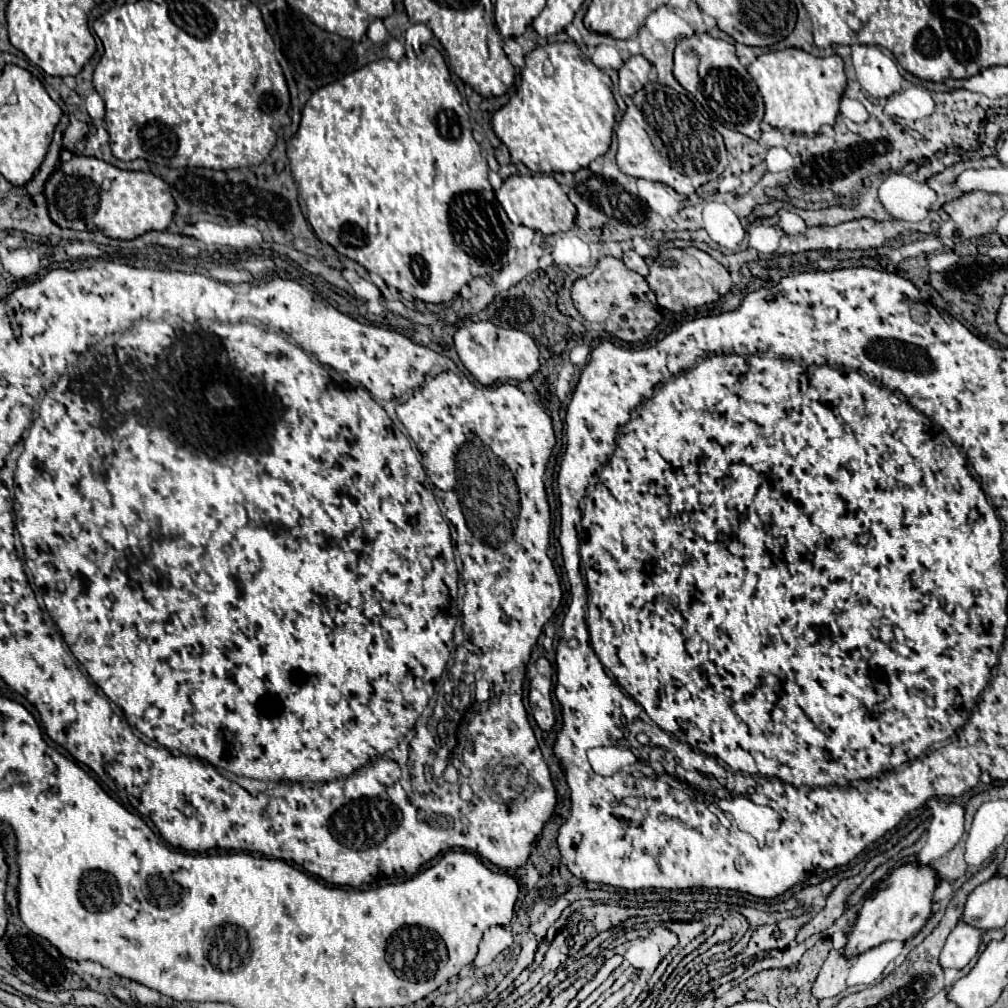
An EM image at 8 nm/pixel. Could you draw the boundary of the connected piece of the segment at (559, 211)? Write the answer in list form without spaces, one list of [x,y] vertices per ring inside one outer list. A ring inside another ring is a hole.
[[[511,175],[503,181],[495,195],[512,223],[513,215],[521,219],[521,223],[515,225],[525,225],[529,229],[541,231],[543,235],[569,231],[575,225],[577,209],[551,175]]]

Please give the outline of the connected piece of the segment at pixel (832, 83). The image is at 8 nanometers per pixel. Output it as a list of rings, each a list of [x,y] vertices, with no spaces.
[[[797,47],[769,51],[759,55],[749,73],[759,87],[765,103],[765,117],[777,129],[791,129],[795,133],[817,133],[821,125],[833,125],[839,113],[839,101],[845,91],[843,59],[839,55],[813,57]]]

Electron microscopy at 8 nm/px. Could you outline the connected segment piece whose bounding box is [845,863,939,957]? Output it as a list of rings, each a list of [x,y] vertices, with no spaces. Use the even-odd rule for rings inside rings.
[[[905,863],[893,869],[891,875],[879,881],[867,895],[859,911],[859,917],[855,921],[855,927],[849,933],[845,953],[849,957],[861,955],[871,947],[881,945],[883,941],[889,941],[889,939],[907,941],[909,937],[917,935],[933,917],[933,893],[937,889],[937,883],[939,883],[937,869],[933,869],[931,865]]]

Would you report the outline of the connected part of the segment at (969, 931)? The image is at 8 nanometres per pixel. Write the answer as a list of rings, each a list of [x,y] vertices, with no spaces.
[[[959,921],[957,927],[947,937],[947,943],[941,951],[941,967],[963,969],[979,951],[983,931],[979,927],[969,925],[967,921]]]

